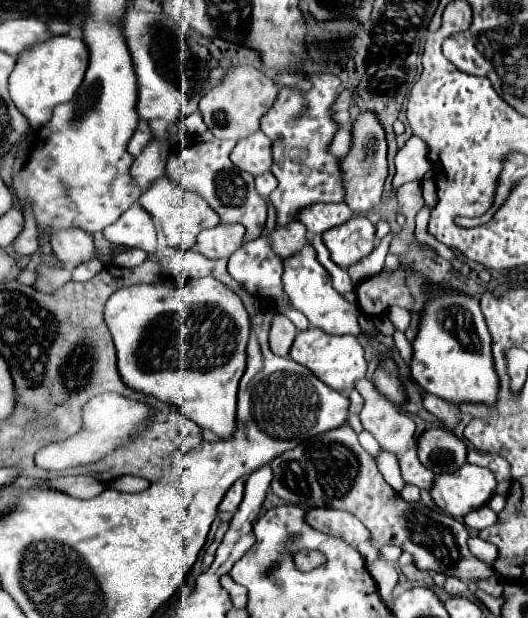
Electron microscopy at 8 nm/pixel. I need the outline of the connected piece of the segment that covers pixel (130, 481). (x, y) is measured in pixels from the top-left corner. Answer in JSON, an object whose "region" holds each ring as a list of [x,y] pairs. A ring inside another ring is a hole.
{"region":[[[120,476],[110,482],[112,488],[124,490],[124,492],[138,492],[138,490],[144,490],[148,484],[150,484],[148,480],[142,480],[138,476]]]}

